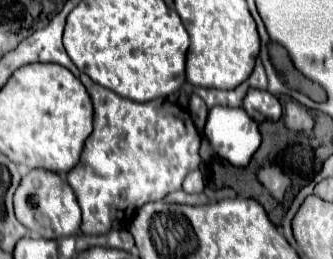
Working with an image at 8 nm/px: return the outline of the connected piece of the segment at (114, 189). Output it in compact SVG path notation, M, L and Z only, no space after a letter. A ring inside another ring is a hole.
M87 74L79 78L93 98L97 116L95 130L85 142L79 164L67 174L67 182L83 210L81 232L105 234L113 220L127 224L143 204L163 200L169 192L179 190L183 178L201 164L201 138L189 112L177 104L167 100L133 102L95 84Z

